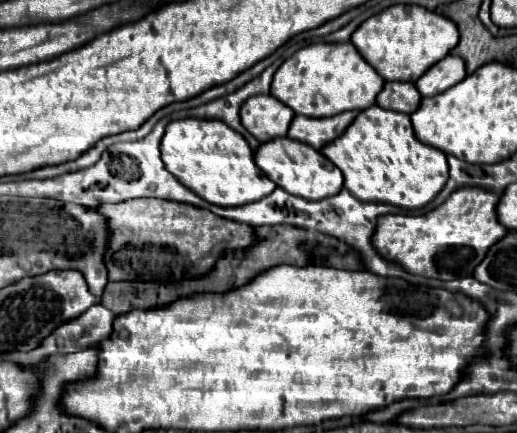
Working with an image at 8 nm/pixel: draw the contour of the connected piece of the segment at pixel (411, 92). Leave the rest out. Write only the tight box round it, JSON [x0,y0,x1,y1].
[377,83,421,115]

